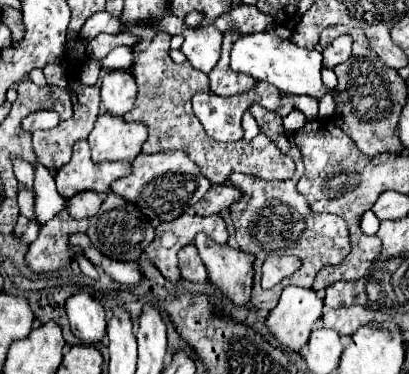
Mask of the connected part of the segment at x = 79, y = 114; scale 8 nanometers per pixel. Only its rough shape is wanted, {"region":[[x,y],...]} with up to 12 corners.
{"region":[[64,56],[74,116],[32,134],[38,160],[52,172],[70,162],[100,110],[100,86],[84,86],[84,60]]}

